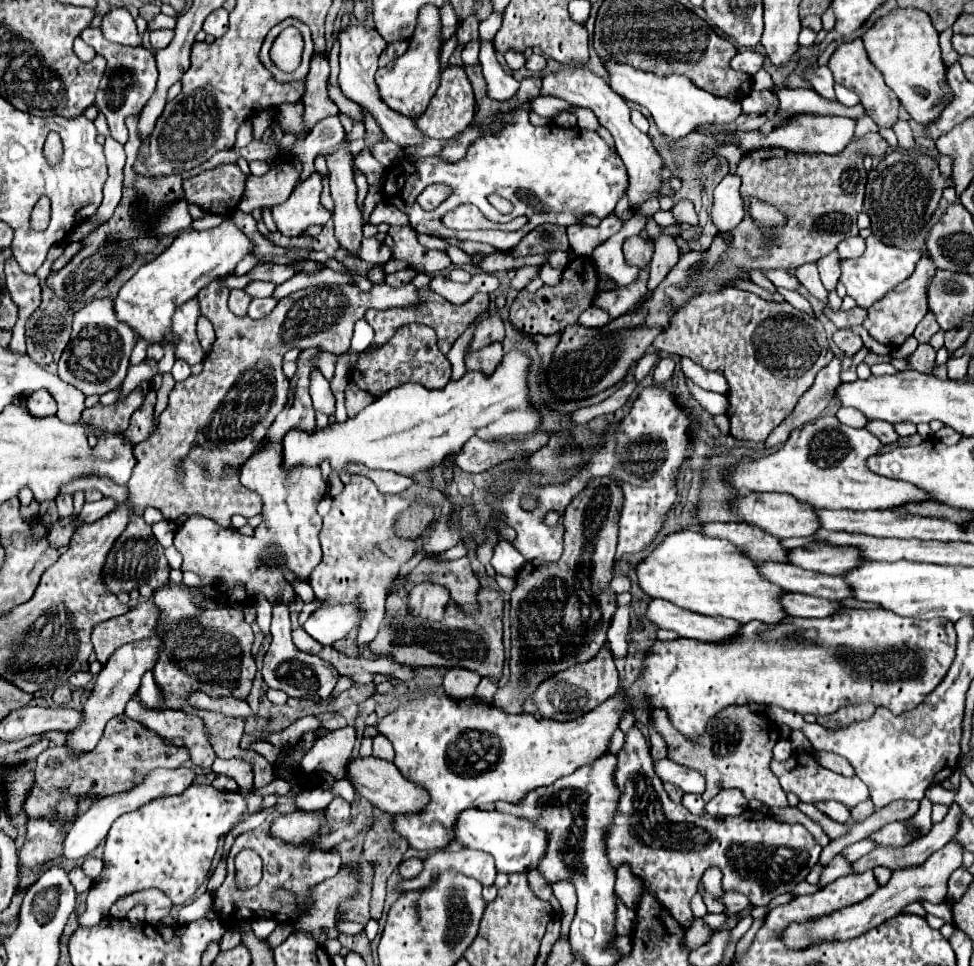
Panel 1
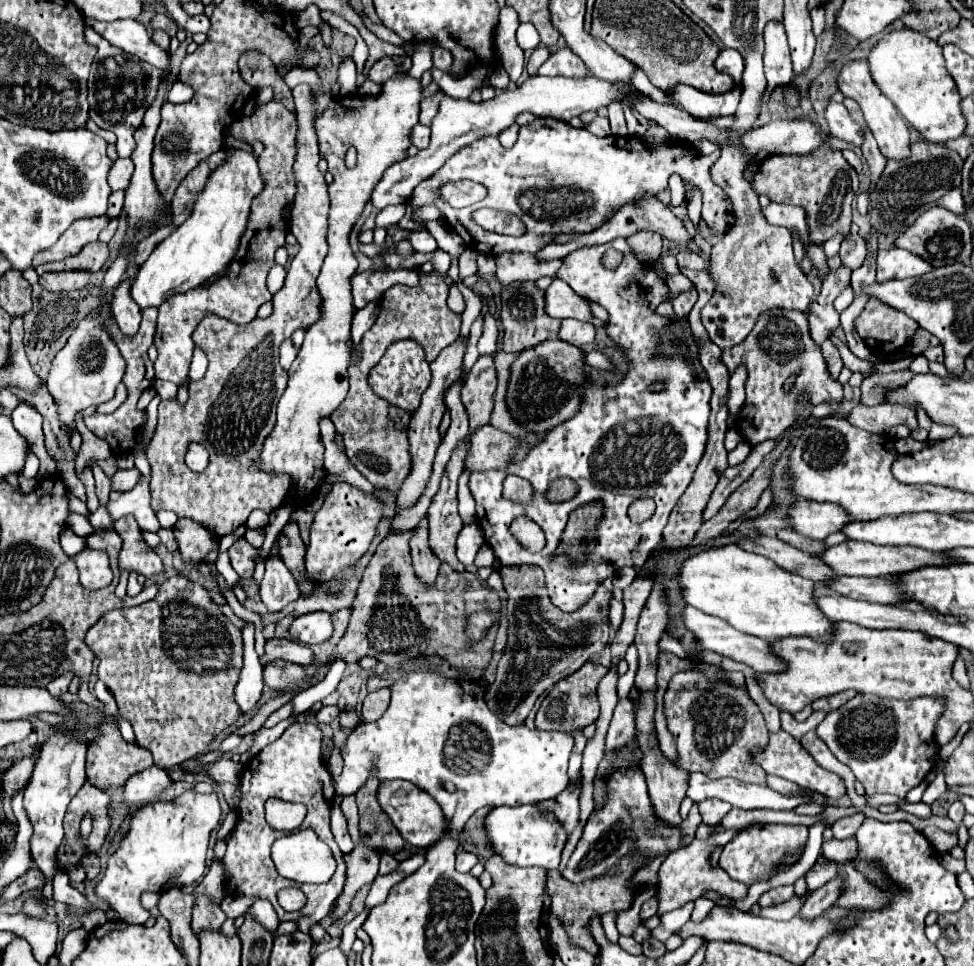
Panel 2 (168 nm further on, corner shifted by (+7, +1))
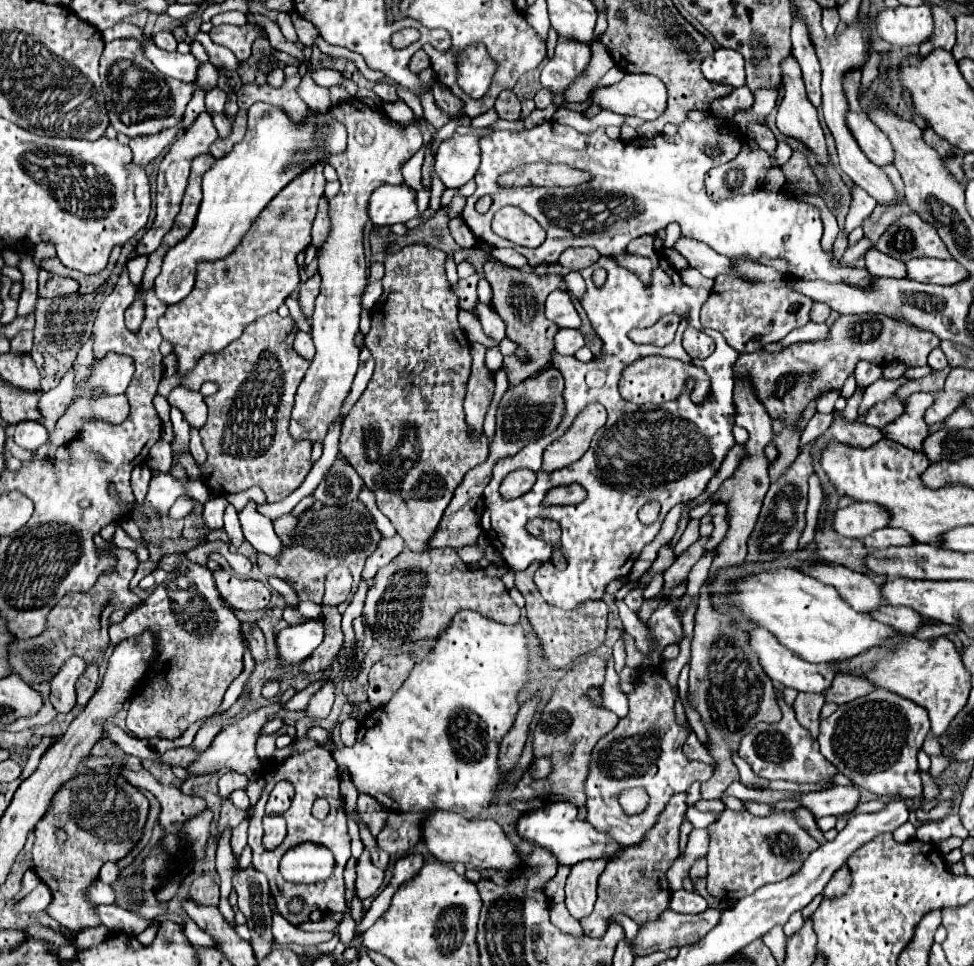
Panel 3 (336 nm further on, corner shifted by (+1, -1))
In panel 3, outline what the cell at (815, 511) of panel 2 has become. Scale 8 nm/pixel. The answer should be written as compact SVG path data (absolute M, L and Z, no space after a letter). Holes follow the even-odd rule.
M851 503L837 509L833 515L833 529L851 539L863 539L875 529L885 527L889 513L877 503Z

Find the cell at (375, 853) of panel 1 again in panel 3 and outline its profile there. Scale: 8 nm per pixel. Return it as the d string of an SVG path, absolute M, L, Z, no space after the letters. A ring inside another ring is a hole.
M359 795L359 799L357 799L357 817L363 823L367 823L371 835L377 837L383 831L385 823L387 823L389 809L381 807L381 803L377 803L377 799L373 799L369 795Z

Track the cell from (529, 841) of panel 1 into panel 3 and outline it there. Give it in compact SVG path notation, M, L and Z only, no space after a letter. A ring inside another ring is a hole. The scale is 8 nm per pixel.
M551 803L549 807L541 807L535 811L523 813L515 823L515 833L529 841L545 847L561 865L575 865L583 859L599 859L599 857L615 857L621 851L621 845L615 843L609 835L599 833L587 821L577 819L577 807L573 803Z

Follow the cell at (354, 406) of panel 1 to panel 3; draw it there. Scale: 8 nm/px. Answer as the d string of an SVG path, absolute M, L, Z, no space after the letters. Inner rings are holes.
M409 245L397 253L385 255L383 295L371 309L371 329L365 345L375 359L375 373L363 395L343 419L339 451L347 457L365 485L377 495L377 507L411 551L425 553L429 535L437 531L437 523L449 505L455 487L465 473L481 465L489 455L487 439L469 439L463 413L463 397L471 373L471 353L467 335L457 323L457 295L445 277L447 255L441 249L425 245Z

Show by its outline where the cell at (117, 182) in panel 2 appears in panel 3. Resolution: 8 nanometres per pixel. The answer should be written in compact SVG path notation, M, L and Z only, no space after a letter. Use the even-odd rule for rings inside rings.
M173 127L173 129L165 129L161 131L159 135L149 135L149 137L137 137L137 139L131 139L129 141L129 147L133 151L133 163L137 167L145 167L149 161L153 161L171 141L173 137L177 135L179 127Z

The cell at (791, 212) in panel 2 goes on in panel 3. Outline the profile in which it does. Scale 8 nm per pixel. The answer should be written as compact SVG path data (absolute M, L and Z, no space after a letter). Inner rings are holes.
M707 117L701 123L685 121L679 125L677 135L673 137L653 137L645 141L637 137L631 143L621 139L613 141L605 135L605 129L597 129L589 135L575 131L573 127L559 125L555 133L555 121L545 121L527 131L493 131L487 137L479 139L481 147L481 165L477 169L477 191L467 197L461 219L473 229L477 241L493 247L511 247L527 257L529 265L537 263L557 263L559 255L567 247L595 247L601 255L615 255L621 263L635 271L641 281L649 281L651 263L641 257L625 255L625 245L641 235L655 235L659 229L669 223L679 223L683 235L707 243L721 255L727 257L749 257L753 261L775 267L777 271L797 277L797 279L825 279L825 281L847 281L853 285L867 285L867 269L839 267L831 263L831 253L821 249L823 223L819 209L805 203L785 199L781 193L755 191L751 195L731 197L719 203L713 203L703 185L705 173L721 163L731 161L743 139L735 135L735 129L729 121ZM707 149L721 149L719 155L711 157ZM525 163L565 163L569 167L587 171L591 183L579 187L518 188L500 187L497 179L517 169ZM481 195L491 195L493 205L487 213L475 211L475 201ZM501 205L515 205L527 215L537 219L545 229L547 237L543 245L529 249L517 247L507 239L499 239L491 231L491 217L501 209Z

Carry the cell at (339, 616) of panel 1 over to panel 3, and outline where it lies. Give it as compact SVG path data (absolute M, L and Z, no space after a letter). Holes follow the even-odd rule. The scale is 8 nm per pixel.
M307 619L299 625L289 625L277 635L277 647L283 661L307 659L323 641L325 625L323 619Z

